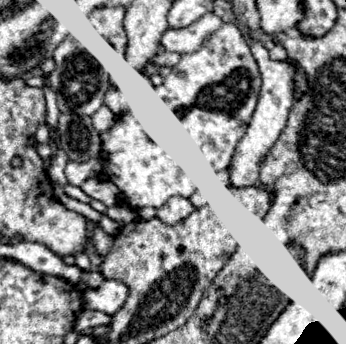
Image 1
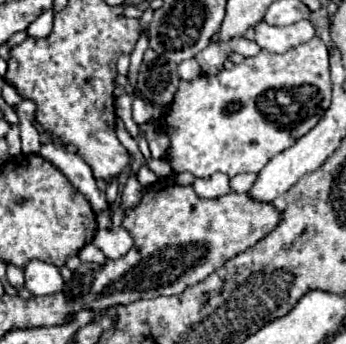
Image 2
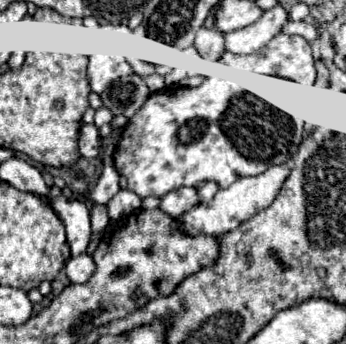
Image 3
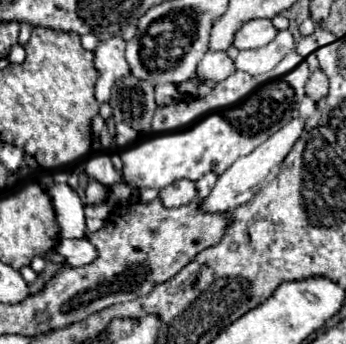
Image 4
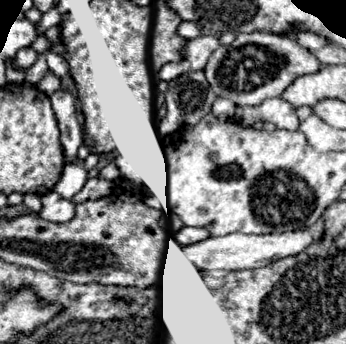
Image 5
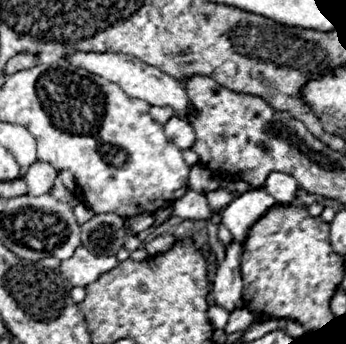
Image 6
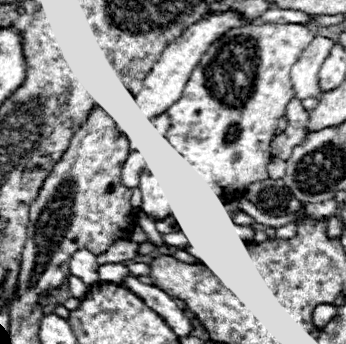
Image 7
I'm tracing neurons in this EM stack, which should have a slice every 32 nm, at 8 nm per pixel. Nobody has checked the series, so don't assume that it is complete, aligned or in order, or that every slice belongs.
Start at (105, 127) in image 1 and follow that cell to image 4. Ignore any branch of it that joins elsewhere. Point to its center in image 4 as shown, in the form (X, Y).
(166, 95)

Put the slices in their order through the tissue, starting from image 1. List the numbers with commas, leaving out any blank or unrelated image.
1, 2, 7, 5, 4, 6, 3

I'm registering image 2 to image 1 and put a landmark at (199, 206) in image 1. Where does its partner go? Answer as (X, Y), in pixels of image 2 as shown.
(239, 191)

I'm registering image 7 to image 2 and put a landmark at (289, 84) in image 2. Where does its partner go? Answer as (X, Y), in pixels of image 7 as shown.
(257, 69)

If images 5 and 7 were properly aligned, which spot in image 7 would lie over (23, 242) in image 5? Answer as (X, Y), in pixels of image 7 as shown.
(40, 271)

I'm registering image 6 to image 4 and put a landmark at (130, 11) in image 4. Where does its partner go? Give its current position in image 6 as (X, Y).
(31, 273)

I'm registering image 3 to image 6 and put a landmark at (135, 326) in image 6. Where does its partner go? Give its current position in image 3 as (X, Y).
(27, 78)

